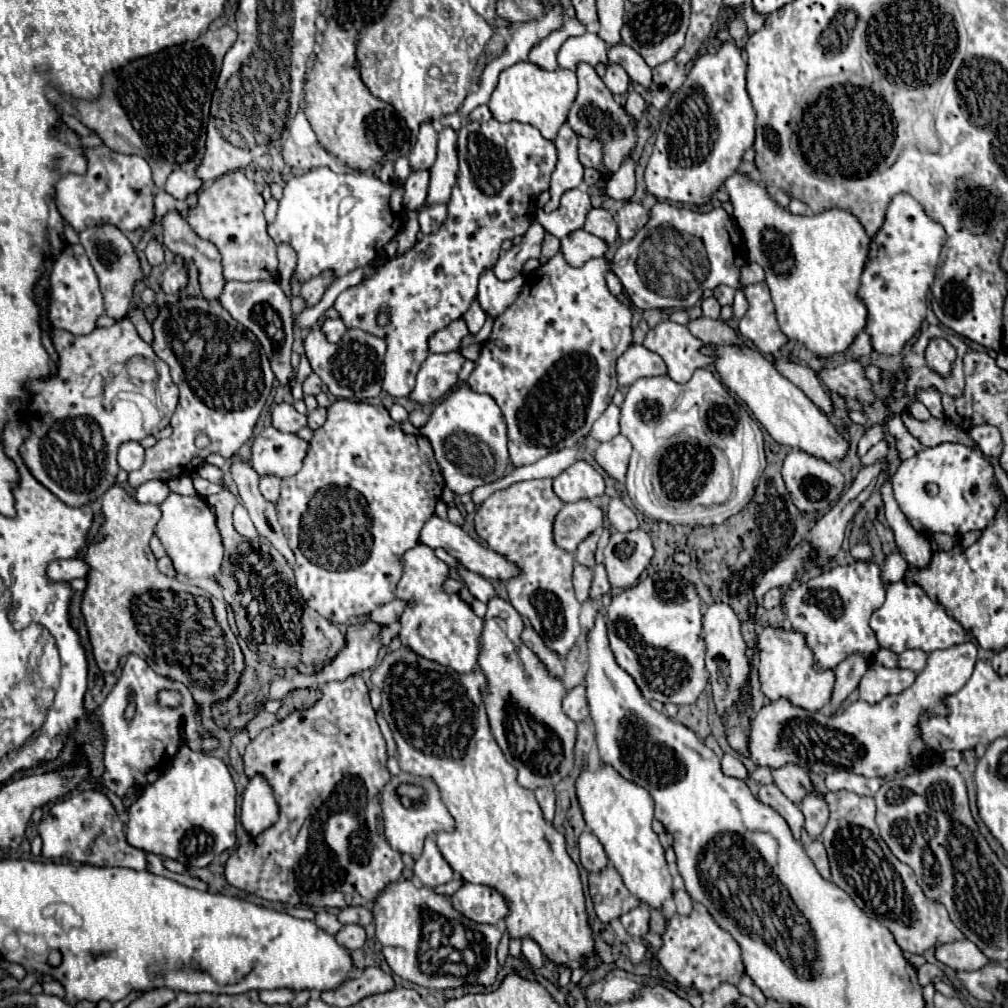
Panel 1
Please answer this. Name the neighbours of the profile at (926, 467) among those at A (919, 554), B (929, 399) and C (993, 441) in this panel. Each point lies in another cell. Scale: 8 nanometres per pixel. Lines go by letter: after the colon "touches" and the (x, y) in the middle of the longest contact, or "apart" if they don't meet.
A: touches (903, 513)
B: apart
C: touches (979, 452)

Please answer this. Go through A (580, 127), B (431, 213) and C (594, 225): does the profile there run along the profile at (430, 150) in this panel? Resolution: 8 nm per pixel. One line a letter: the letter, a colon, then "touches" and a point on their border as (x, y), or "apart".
A: apart
B: apart
C: apart

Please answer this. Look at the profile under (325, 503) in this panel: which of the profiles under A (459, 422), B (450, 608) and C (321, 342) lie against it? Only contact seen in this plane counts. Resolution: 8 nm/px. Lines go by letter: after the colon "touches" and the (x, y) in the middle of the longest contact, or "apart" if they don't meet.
A: touches (435, 458)
B: touches (403, 568)
C: touches (354, 400)

